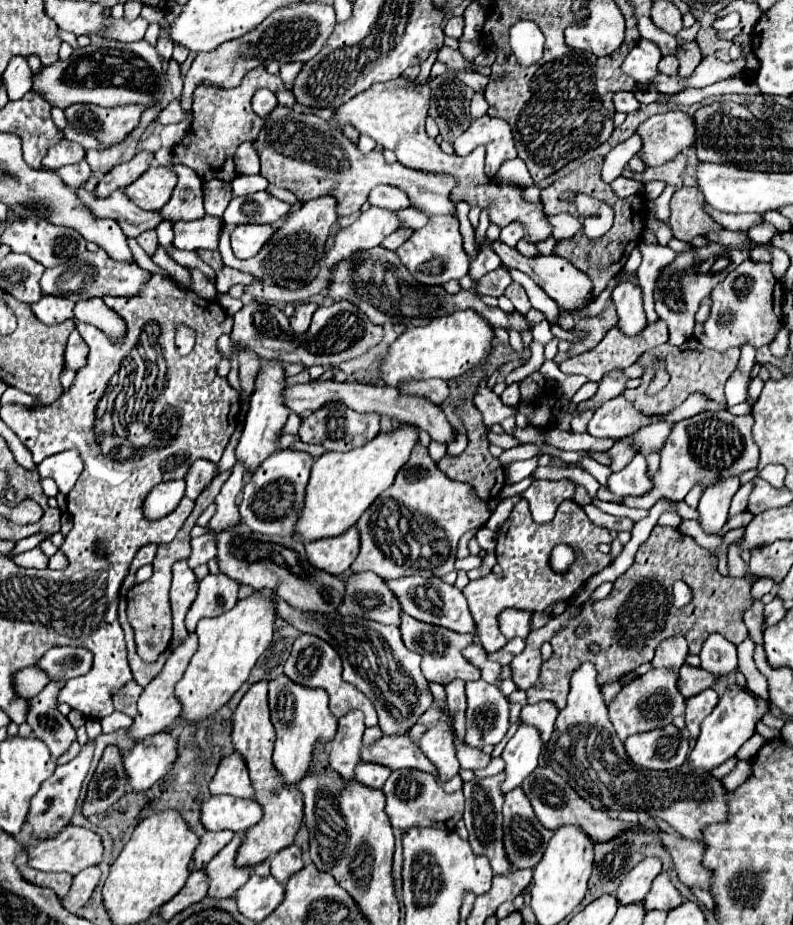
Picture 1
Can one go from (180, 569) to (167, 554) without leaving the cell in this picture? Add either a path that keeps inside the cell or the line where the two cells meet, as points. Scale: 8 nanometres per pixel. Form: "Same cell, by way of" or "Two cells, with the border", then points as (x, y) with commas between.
Two cells, with the border (174, 640), (173, 616), (171, 613), (169, 599), (169, 591), (172, 581), (171, 569), (177, 561), (187, 559)

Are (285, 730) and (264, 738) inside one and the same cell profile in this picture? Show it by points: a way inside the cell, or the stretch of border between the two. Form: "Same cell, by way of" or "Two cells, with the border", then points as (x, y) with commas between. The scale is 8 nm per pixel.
Two cells, with the border (269, 683), (267, 693), (268, 706), (270, 706), (270, 720), (272, 720), (276, 733), (272, 762), (275, 771), (278, 772), (285, 785), (297, 785)

